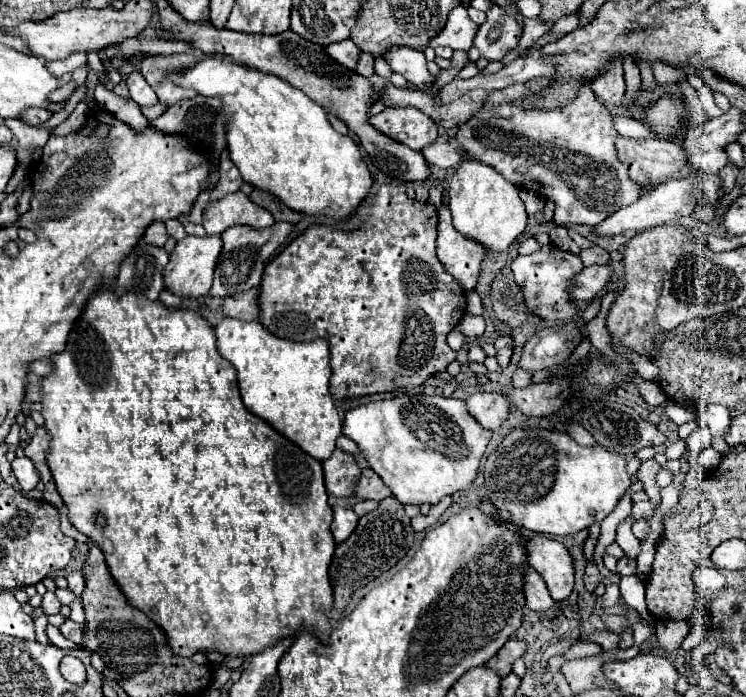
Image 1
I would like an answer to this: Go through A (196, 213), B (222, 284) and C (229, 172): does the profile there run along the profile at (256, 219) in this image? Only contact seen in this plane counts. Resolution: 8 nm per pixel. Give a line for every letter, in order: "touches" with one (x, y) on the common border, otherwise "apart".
A: touches (203, 212)
B: touches (249, 227)
C: touches (224, 196)

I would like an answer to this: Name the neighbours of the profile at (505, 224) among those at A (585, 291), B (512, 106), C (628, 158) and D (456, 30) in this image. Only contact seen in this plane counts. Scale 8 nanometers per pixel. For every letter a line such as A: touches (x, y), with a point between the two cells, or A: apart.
A: apart
B: touches (498, 172)
C: apart
D: apart

